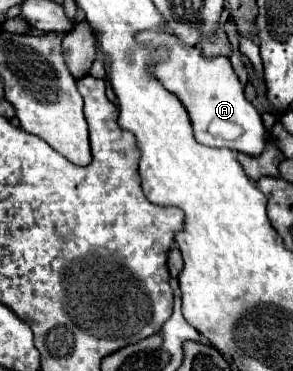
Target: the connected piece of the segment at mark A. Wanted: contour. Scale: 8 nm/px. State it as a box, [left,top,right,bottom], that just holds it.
[138,31,266,155]

